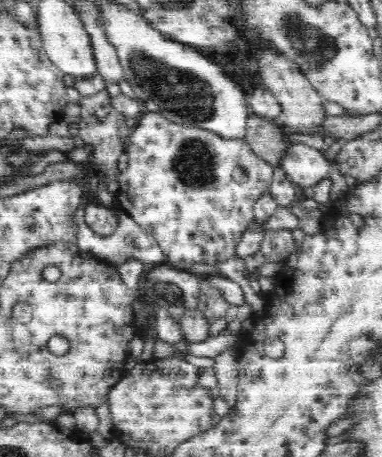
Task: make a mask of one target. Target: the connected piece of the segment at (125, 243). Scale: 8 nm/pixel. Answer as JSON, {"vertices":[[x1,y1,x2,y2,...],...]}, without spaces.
{"vertices":[[82,204,71,214,75,225,77,225,77,245,82,252,92,252,96,258,105,260,111,264,120,265,127,261,140,261,141,263,151,263,153,265,167,265,165,253,159,243,148,231,143,230,124,210,118,213,119,226,109,236,95,234,93,229,84,221,84,208]]}

